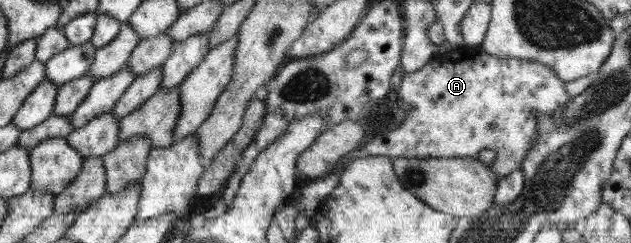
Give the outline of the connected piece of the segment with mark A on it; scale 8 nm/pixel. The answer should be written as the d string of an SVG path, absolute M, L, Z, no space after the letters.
M461 46L455 47L454 49L447 51L445 54L439 54L430 63L427 63L419 71L413 73L407 73L403 76L403 81L401 87L398 91L399 98L403 99L406 103L408 110L406 113L406 119L401 122L398 128L391 130L381 137L375 137L373 141L365 141L363 145L357 148L351 158L365 158L369 156L383 155L391 159L395 157L401 158L472 158L473 160L479 161L479 153L481 151L493 151L497 157L490 165L485 165L489 167L497 178L499 176L507 175L515 170L517 170L523 164L525 157L528 152L532 149L531 145L537 141L537 118L533 114L533 111L539 111L545 115L553 115L555 111L563 111L567 107L567 103L571 101L572 96L567 92L566 82L560 79L560 75L553 70L553 68L543 64L543 63L533 63L531 61L525 61L523 59L507 59L501 57L495 57L493 55L488 55L479 46Z

